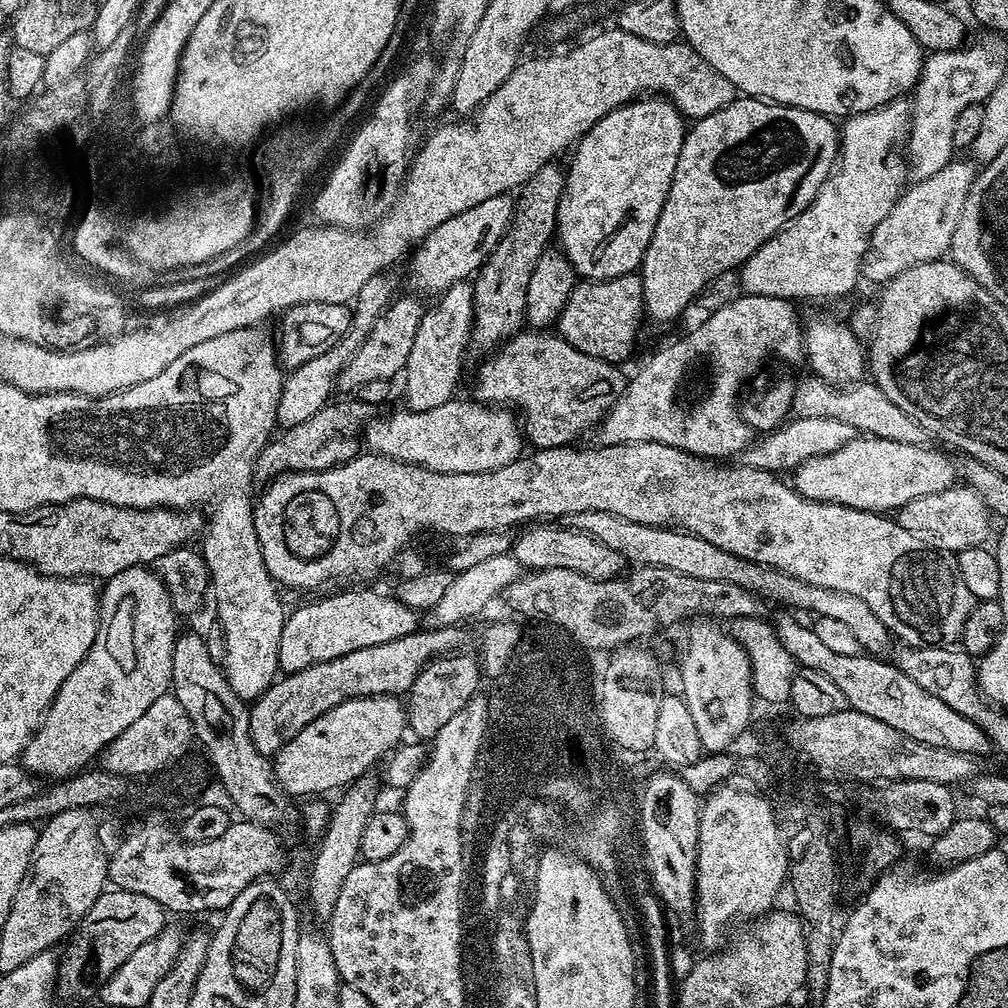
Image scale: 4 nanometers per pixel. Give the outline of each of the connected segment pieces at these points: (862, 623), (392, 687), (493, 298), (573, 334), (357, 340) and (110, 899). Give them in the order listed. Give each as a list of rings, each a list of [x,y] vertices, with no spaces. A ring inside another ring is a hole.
[[[579,511],[578,514],[564,516],[562,524],[565,528],[572,528],[576,532],[592,536],[612,550],[618,550],[627,563],[636,566],[669,568],[690,578],[734,582],[734,586],[742,586],[767,601],[778,600],[786,604],[790,607],[787,609],[798,608],[804,612],[813,612],[813,617],[816,618],[822,616],[835,618],[853,632],[854,638],[858,638],[861,649],[869,656],[884,658],[889,655],[888,651],[889,653],[893,651],[892,631],[884,625],[882,618],[878,618],[878,614],[874,614],[874,610],[870,610],[870,606],[866,606],[866,602],[862,602],[862,598],[854,598],[852,594],[842,594],[836,590],[826,590],[824,586],[810,586],[810,582],[779,572],[777,568],[767,568],[764,564],[755,564],[738,558],[706,542],[706,538],[701,536],[694,536],[690,532],[677,530],[672,526],[630,522],[629,519],[610,514],[608,511]]]
[[[429,627],[417,630],[394,642],[382,642],[382,646],[366,646],[366,650],[354,650],[354,654],[342,654],[342,658],[330,658],[330,662],[318,662],[306,666],[306,670],[281,675],[248,709],[250,738],[264,756],[272,758],[294,734],[306,730],[314,718],[326,714],[334,706],[363,696],[395,696],[407,693],[414,678],[436,659],[455,653],[460,644],[459,627]]]
[[[549,162],[542,166],[542,170],[538,170],[538,174],[534,174],[534,178],[530,178],[530,182],[519,189],[514,200],[511,228],[474,277],[474,318],[470,344],[483,354],[495,352],[501,344],[511,340],[525,327],[528,311],[526,286],[530,286],[530,274],[534,274],[534,265],[538,258],[542,258],[556,235],[558,202],[562,202],[566,175],[565,169],[558,165],[559,163]]]
[[[627,272],[624,276],[609,280],[577,283],[560,315],[558,335],[570,342],[574,350],[582,350],[582,354],[590,354],[590,358],[620,366],[623,360],[631,358],[640,323],[645,323],[645,320],[644,287],[636,272]]]
[[[381,274],[366,281],[366,286],[358,290],[356,299],[351,305],[352,321],[348,332],[326,354],[318,354],[318,358],[310,358],[310,362],[302,362],[302,366],[291,369],[284,377],[284,393],[280,395],[280,405],[276,411],[276,423],[281,429],[298,426],[298,422],[306,422],[306,418],[314,418],[318,410],[322,410],[325,404],[333,399],[332,388],[337,387],[340,372],[350,362],[350,358],[362,346],[364,339],[370,334],[374,322],[378,322],[380,313],[392,303],[391,275]]]
[[[106,890],[96,899],[94,906],[90,906],[90,910],[84,915],[83,920],[77,926],[75,932],[72,933],[67,941],[64,956],[58,960],[58,988],[61,993],[69,992],[72,996],[77,996],[80,1000],[88,1000],[97,995],[98,989],[105,980],[110,979],[114,974],[114,970],[118,970],[118,966],[122,966],[122,962],[126,962],[126,958],[130,958],[130,954],[134,954],[134,950],[138,950],[138,946],[142,946],[142,942],[150,942],[150,938],[154,938],[166,926],[166,913],[164,908],[158,902],[154,902],[154,898],[146,898],[146,894],[130,894],[129,892],[121,892],[119,890]]]

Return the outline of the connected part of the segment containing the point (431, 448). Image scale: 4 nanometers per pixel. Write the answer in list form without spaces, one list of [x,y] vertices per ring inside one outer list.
[[[460,399],[442,402],[442,406],[434,406],[434,410],[401,410],[385,420],[369,420],[362,433],[363,443],[364,440],[368,443],[367,451],[446,474],[502,470],[502,466],[510,466],[519,460],[520,447],[526,444],[521,421],[507,407]]]

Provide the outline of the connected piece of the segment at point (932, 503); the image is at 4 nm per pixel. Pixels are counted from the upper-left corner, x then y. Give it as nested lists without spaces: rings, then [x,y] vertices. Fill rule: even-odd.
[[[953,486],[942,490],[938,494],[926,494],[926,498],[914,498],[914,502],[906,502],[906,506],[899,508],[894,519],[897,524],[902,526],[902,530],[922,537],[930,547],[936,548],[940,552],[951,552],[953,554],[987,545],[989,543],[987,541],[988,531],[991,530],[992,523],[994,523],[986,502],[982,502],[982,498],[978,493],[967,486]]]

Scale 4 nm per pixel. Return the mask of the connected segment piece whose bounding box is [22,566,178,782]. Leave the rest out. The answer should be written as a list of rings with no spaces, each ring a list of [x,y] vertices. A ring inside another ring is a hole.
[[[141,566],[139,568],[131,568],[130,570],[122,570],[122,574],[114,574],[107,577],[103,581],[102,591],[99,593],[100,598],[100,625],[96,628],[96,637],[90,646],[90,650],[86,654],[86,658],[79,664],[70,674],[70,678],[66,678],[66,682],[62,682],[62,686],[58,690],[58,694],[52,699],[52,705],[49,706],[47,712],[44,713],[43,720],[40,721],[39,728],[33,734],[32,740],[22,753],[22,763],[33,776],[43,778],[48,782],[55,782],[68,777],[68,768],[74,768],[77,772],[87,769],[92,759],[99,757],[104,751],[104,747],[110,742],[114,742],[114,738],[118,738],[118,734],[122,734],[122,730],[126,730],[126,726],[131,726],[138,718],[142,718],[142,714],[146,714],[146,710],[150,710],[150,706],[154,706],[154,701],[163,696],[169,695],[172,687],[172,659],[174,658],[174,646],[176,645],[176,637],[178,635],[178,617],[174,606],[170,602],[170,594],[166,594],[166,586],[162,582],[162,578],[151,567]],[[68,752],[76,752],[76,760],[68,760]]]

